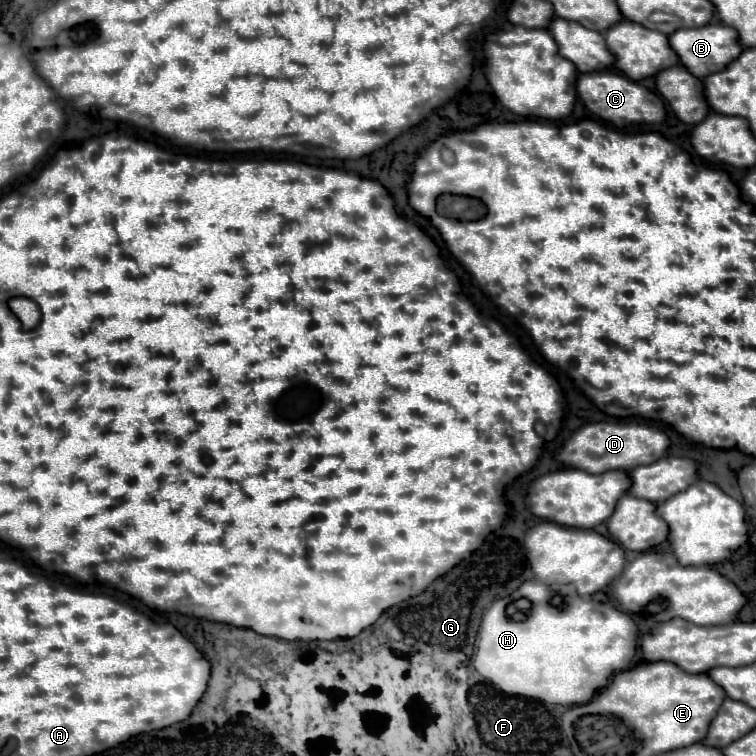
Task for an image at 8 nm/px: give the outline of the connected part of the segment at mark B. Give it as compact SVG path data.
M712 22L712 24L702 26L702 28L676 30L670 36L670 46L680 56L680 64L684 68L688 68L698 78L706 78L706 76L710 76L714 72L722 72L744 50L740 40L738 40L738 32L732 26L726 26L722 22Z

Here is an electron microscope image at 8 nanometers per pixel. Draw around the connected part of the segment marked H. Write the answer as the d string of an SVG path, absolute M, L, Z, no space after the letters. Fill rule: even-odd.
M526 580L514 594L496 600L484 612L472 662L484 680L506 694L576 706L592 700L610 676L630 666L636 656L636 638L638 626L630 614L578 596L572 584L548 586ZM520 598L530 600L532 608L522 620L512 620L508 606Z

